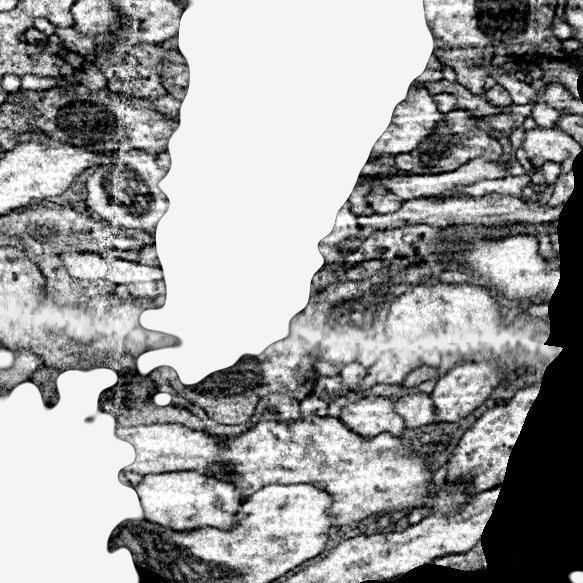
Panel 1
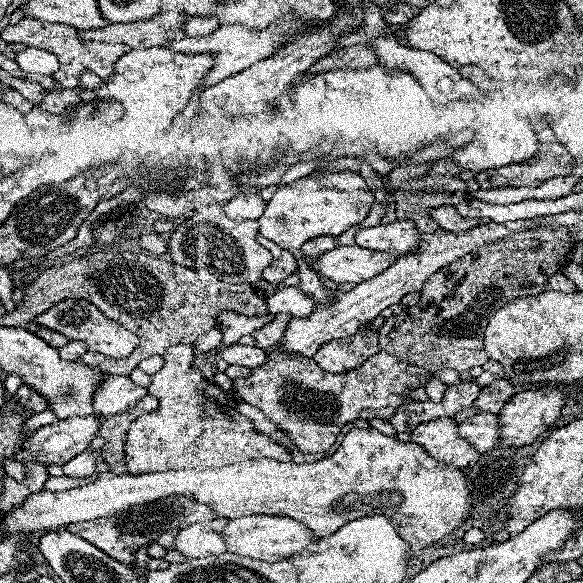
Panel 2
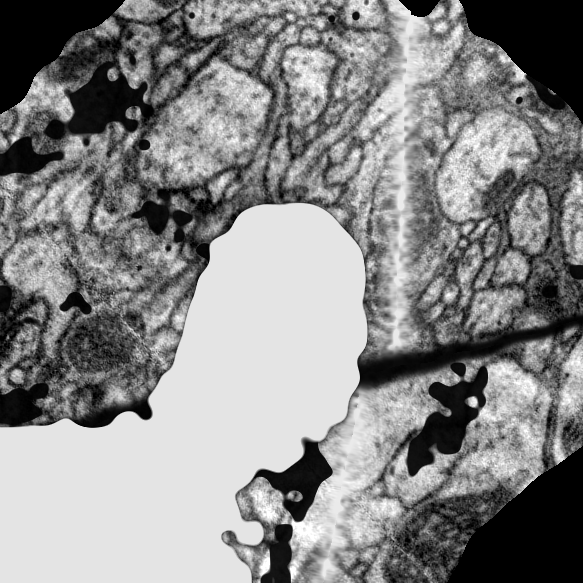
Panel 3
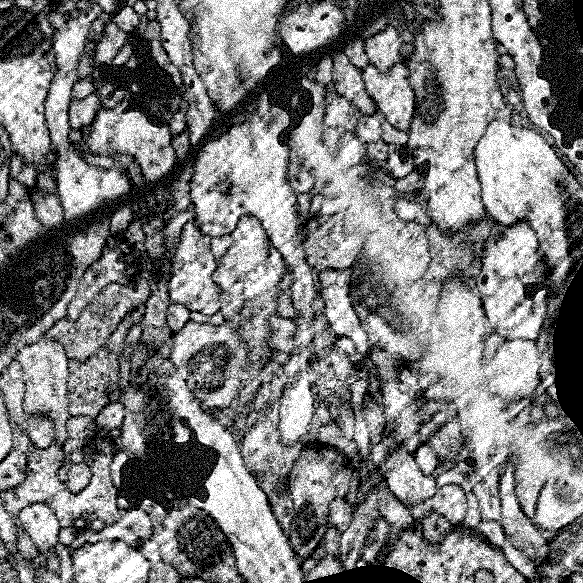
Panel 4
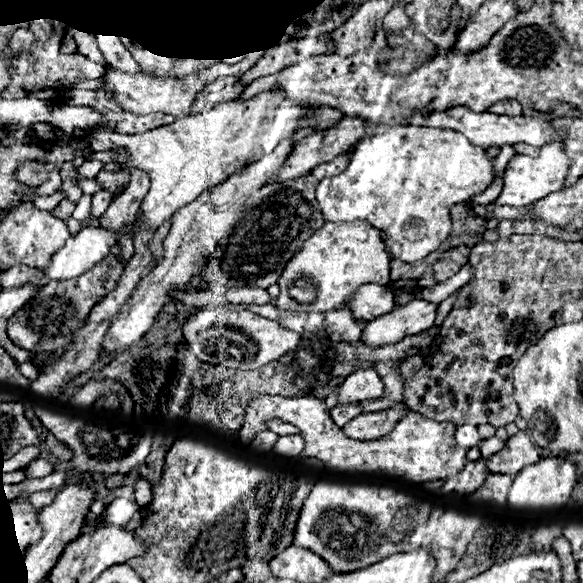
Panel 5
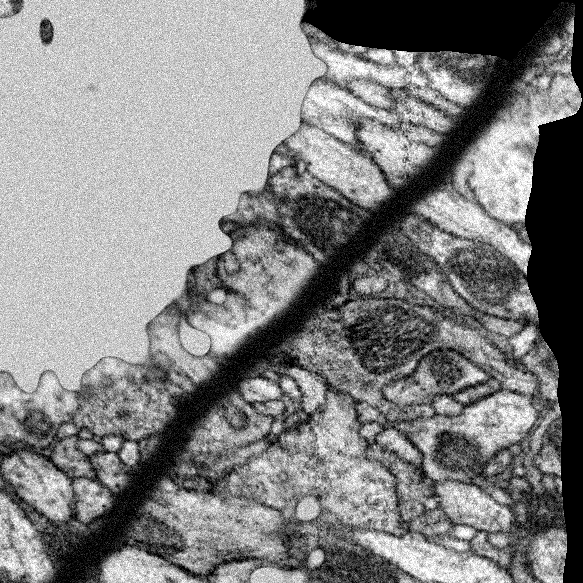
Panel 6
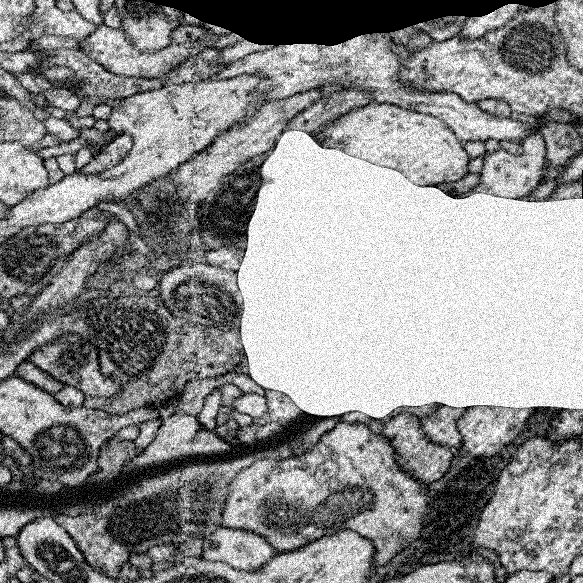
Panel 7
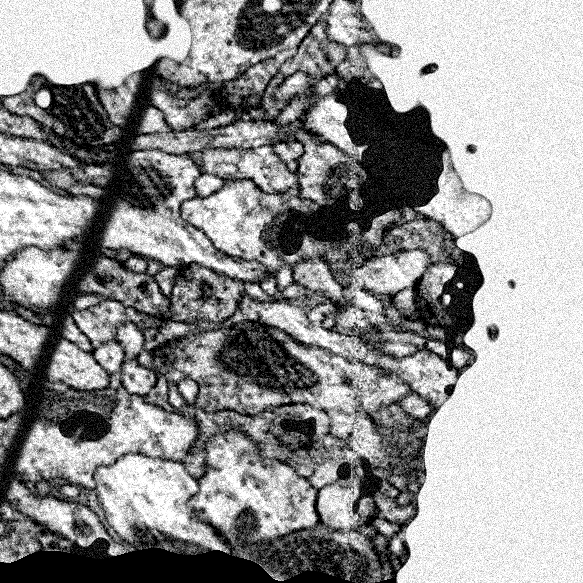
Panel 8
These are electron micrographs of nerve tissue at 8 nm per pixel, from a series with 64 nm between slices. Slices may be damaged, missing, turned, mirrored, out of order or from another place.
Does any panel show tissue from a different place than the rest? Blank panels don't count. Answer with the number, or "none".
none

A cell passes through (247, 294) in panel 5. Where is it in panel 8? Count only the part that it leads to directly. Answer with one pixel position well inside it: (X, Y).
(292, 151)

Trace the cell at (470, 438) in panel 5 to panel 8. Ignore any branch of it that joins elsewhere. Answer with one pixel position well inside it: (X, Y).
(109, 357)

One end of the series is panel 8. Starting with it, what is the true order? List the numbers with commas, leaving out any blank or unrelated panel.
8, 4, 1, 3, 2, 6, 7, 5

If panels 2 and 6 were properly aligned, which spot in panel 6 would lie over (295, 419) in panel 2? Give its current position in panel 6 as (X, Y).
(214, 452)

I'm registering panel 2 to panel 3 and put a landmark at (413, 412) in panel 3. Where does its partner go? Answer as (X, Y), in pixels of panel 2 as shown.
(298, 498)

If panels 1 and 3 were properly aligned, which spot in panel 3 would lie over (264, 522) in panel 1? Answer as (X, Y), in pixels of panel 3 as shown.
(497, 415)

